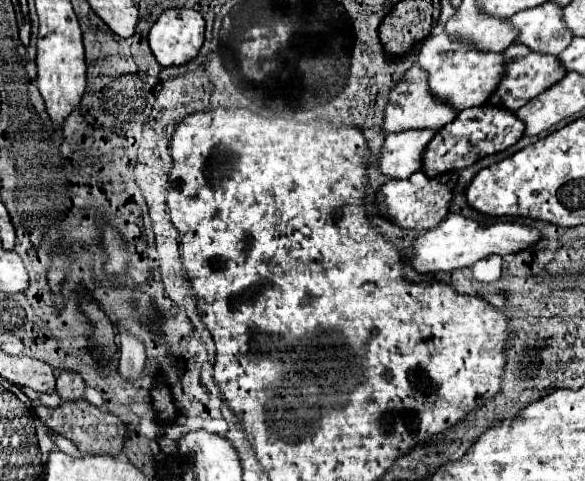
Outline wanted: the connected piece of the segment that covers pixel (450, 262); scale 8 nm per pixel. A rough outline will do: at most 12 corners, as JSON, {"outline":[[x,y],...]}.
{"outline":[[450,214],[414,240],[412,266],[438,272],[522,252],[542,238],[518,222]]}

